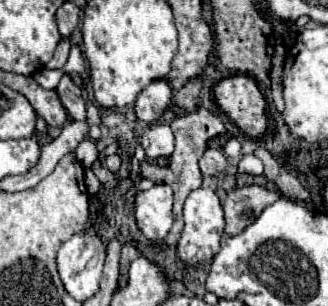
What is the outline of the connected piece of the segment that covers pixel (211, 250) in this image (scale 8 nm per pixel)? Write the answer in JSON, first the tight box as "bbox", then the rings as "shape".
{"bbox":[178,187,224,265],"shape":[[[200,187],[192,191],[184,203],[184,231],[178,241],[178,257],[186,265],[210,265],[220,251],[220,237],[224,233],[224,209],[218,195],[212,189]]]}

